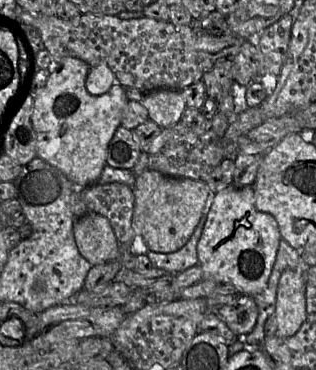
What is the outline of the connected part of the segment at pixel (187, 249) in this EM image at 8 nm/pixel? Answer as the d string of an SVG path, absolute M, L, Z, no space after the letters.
M210 192L202 211L199 223L187 243L179 250L170 253L159 253L148 250L147 257L155 268L167 270L171 273L182 272L192 266L199 264L197 255L197 244L201 237L207 214L215 198L214 192Z

